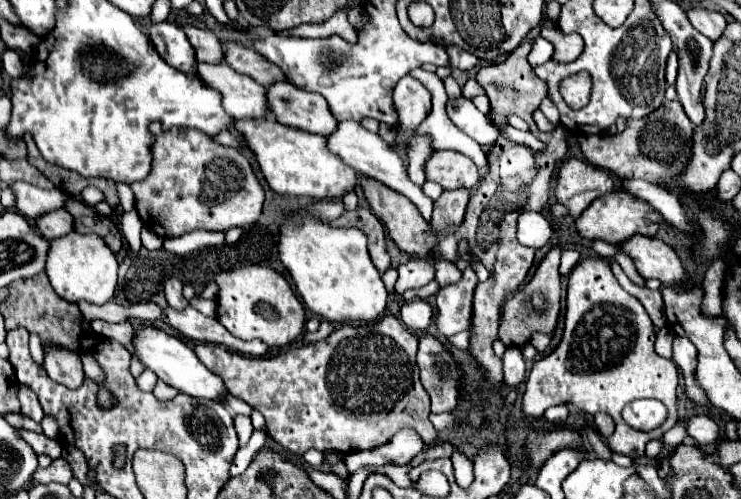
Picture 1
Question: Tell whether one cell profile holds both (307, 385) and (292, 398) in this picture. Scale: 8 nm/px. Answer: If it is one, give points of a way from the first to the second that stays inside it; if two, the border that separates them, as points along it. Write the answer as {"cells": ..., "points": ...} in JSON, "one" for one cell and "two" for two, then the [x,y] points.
{"cells":"one","points":[[294,388]]}

